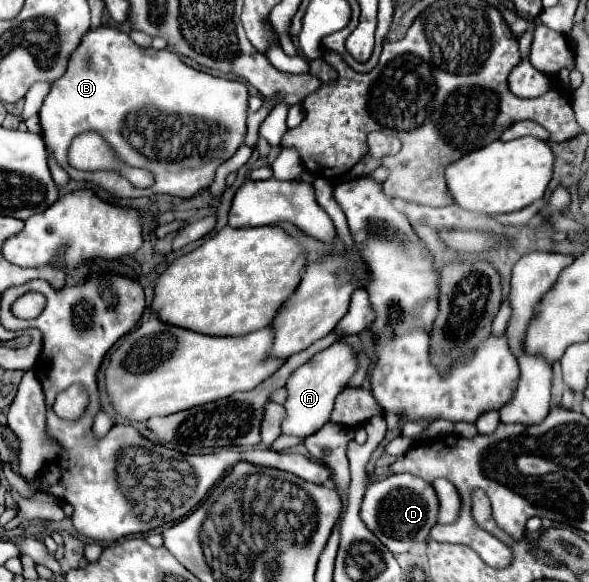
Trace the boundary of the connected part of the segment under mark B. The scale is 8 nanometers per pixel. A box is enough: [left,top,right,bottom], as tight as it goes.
[39,27,247,199]

